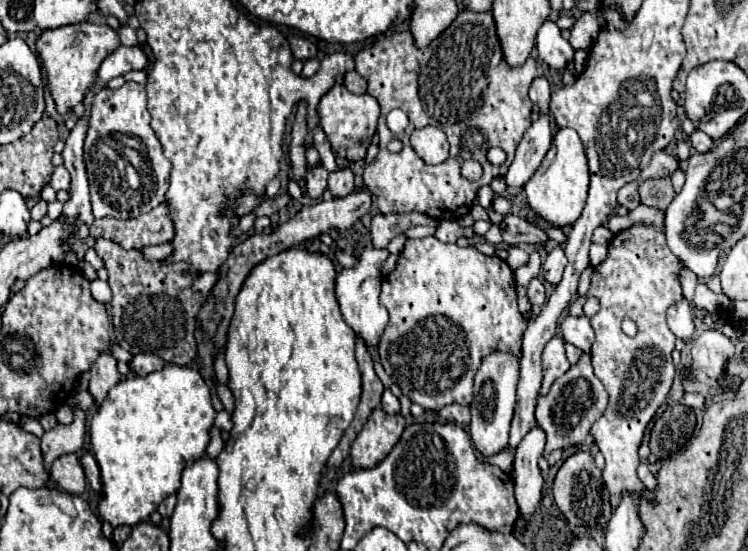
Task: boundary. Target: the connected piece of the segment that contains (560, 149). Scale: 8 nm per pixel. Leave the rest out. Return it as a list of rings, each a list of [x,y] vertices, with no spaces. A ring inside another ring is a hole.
[[[560,129],[554,135],[552,147],[546,153],[542,165],[536,169],[532,179],[524,185],[528,205],[542,219],[546,219],[558,227],[572,225],[584,209],[586,195],[588,195],[588,177],[590,177],[588,159],[586,159],[584,145],[582,145],[578,133],[574,129]]]

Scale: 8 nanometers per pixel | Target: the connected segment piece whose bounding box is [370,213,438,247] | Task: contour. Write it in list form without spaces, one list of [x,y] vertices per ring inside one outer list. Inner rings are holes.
[[[404,213],[404,215],[374,215],[372,219],[372,227],[370,227],[370,235],[372,235],[372,243],[376,247],[386,247],[394,237],[398,237],[400,233],[404,233],[406,229],[414,227],[414,225],[438,225],[438,221],[434,221],[428,215],[422,213]]]

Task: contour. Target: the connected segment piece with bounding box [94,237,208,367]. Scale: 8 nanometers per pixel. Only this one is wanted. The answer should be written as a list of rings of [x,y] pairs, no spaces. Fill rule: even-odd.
[[[102,237],[96,239],[94,249],[104,259],[104,267],[108,269],[108,285],[112,289],[110,315],[114,323],[116,343],[132,355],[154,353],[158,357],[164,357],[168,363],[180,367],[188,365],[198,351],[194,339],[196,317],[200,307],[208,301],[208,295],[192,289],[198,271],[192,271],[190,275],[190,265],[184,261],[148,261],[142,251],[126,251]]]

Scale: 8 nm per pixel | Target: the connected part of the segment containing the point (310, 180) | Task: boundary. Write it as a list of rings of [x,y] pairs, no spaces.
[[[308,167],[308,173],[306,173],[306,187],[308,187],[308,195],[312,199],[320,199],[326,191],[326,181],[328,181],[328,171],[318,167],[318,169],[312,169]]]

